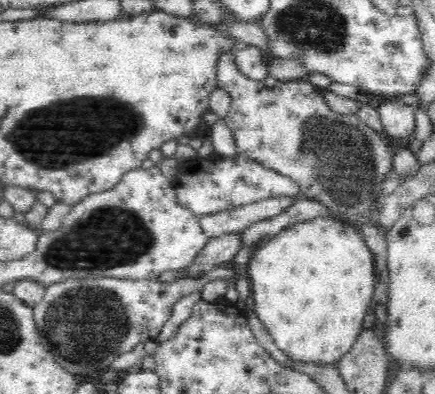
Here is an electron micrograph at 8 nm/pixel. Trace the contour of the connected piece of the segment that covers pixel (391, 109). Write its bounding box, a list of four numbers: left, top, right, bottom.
[376,102,416,138]

